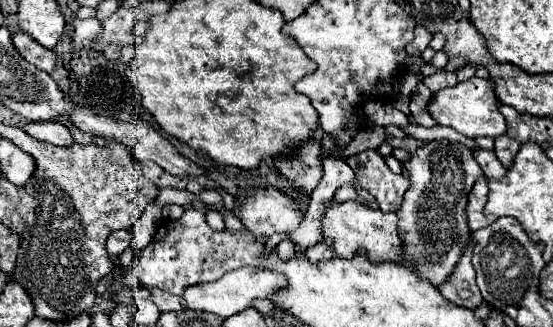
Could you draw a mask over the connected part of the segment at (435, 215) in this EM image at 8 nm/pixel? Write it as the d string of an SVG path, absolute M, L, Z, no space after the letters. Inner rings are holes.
M427 142L411 154L409 162L403 164L403 174L411 180L411 190L407 190L403 206L397 214L403 230L407 230L407 254L415 258L415 262L407 266L417 270L423 280L439 286L447 280L465 248L469 236L465 214L467 194L481 176L481 170L465 146Z

